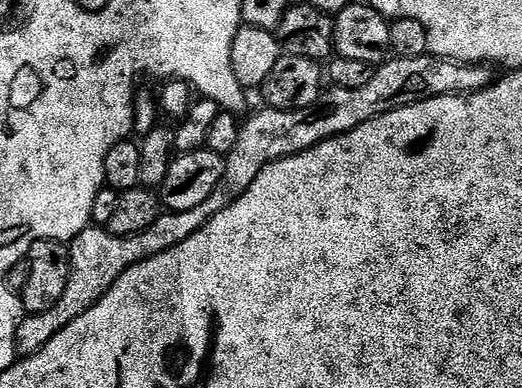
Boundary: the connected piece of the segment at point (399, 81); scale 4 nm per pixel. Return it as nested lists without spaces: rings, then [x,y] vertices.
[[[429,54],[418,58],[393,56],[389,61],[382,62],[374,69],[371,82],[363,88],[333,86],[322,93],[316,106],[302,110],[261,108],[254,118],[244,119],[241,122],[239,141],[235,144],[235,148],[231,148],[231,152],[225,155],[223,180],[219,184],[219,188],[215,188],[215,192],[211,192],[211,196],[207,196],[207,200],[203,200],[203,204],[198,204],[196,208],[187,208],[187,212],[175,212],[174,210],[163,212],[159,216],[159,220],[155,220],[155,224],[151,224],[151,228],[147,228],[145,234],[120,238],[109,233],[108,229],[91,224],[68,243],[71,272],[67,280],[67,288],[63,288],[63,296],[59,296],[59,301],[52,308],[47,308],[47,312],[22,317],[17,329],[18,355],[28,356],[39,352],[39,348],[43,348],[43,344],[47,344],[47,340],[51,340],[51,336],[55,336],[55,332],[63,332],[63,328],[67,328],[67,324],[71,324],[71,320],[79,320],[79,316],[83,316],[83,312],[87,312],[87,308],[95,305],[109,291],[111,284],[115,284],[115,280],[119,280],[119,276],[123,276],[123,272],[127,272],[127,268],[147,260],[151,256],[159,256],[159,252],[167,252],[167,248],[175,248],[179,244],[183,244],[183,240],[187,240],[187,236],[195,236],[195,232],[199,232],[199,228],[203,228],[203,224],[207,224],[207,220],[211,220],[211,216],[219,216],[219,212],[223,212],[223,208],[230,206],[236,198],[241,198],[243,192],[247,192],[251,188],[255,176],[259,176],[259,172],[263,172],[263,168],[267,168],[267,164],[278,162],[287,156],[295,156],[328,138],[338,138],[341,134],[359,128],[359,124],[367,124],[367,120],[375,120],[375,116],[383,116],[395,108],[403,108],[428,98],[438,98],[448,94],[474,94],[480,90],[486,90],[493,85],[494,81],[494,71],[485,64],[452,62],[446,58],[432,57]]]

